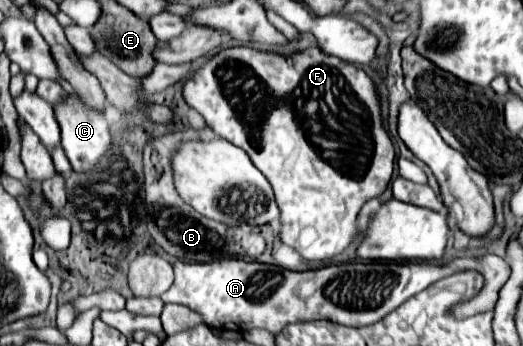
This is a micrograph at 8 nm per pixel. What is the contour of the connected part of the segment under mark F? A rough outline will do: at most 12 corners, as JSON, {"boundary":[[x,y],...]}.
{"boundary":[[225,48],[183,98],[279,238],[331,260],[385,192],[379,92],[321,48]]}

